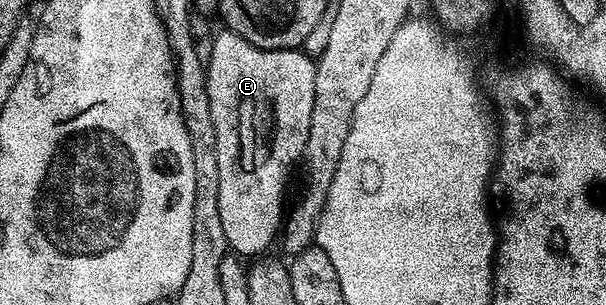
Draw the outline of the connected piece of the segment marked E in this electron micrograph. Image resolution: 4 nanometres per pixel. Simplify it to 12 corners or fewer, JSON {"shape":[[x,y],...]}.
{"shape":[[229,30],[204,63],[231,253],[279,235],[316,64]]}

